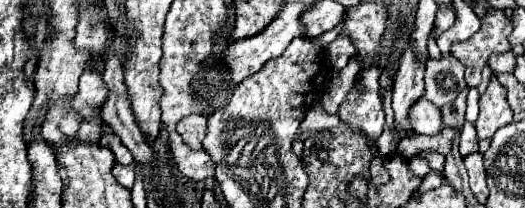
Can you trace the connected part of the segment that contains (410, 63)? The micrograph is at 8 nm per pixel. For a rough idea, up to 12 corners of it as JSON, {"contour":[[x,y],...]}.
{"contour":[[406,46],[394,80],[394,118],[408,136],[410,106],[424,94],[424,62]]}

